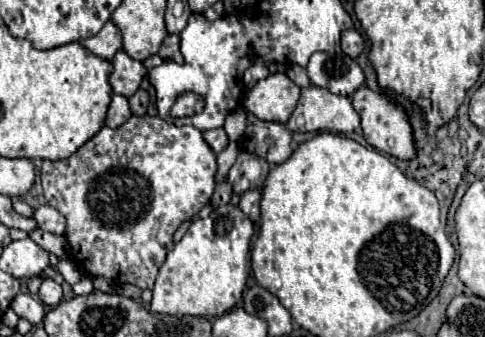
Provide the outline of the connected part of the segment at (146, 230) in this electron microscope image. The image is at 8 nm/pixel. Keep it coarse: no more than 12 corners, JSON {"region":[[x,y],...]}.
{"region":[[132,115],[42,163],[88,277],[152,289],[216,153]]}

